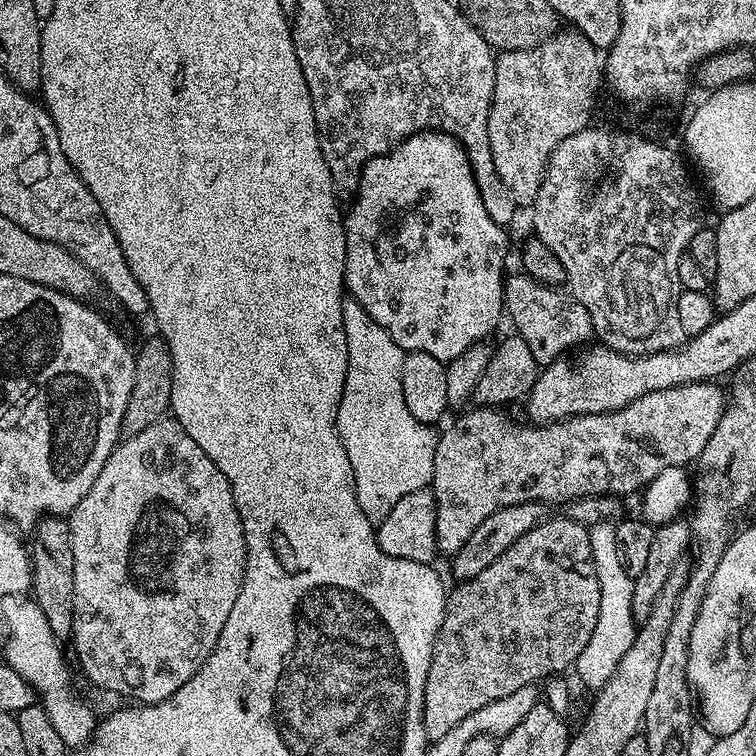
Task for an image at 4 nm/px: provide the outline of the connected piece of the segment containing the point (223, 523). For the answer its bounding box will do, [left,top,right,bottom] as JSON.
[67,418,246,704]

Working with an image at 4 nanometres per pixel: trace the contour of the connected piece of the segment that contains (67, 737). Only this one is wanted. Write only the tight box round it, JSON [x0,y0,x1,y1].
[3,598,98,750]

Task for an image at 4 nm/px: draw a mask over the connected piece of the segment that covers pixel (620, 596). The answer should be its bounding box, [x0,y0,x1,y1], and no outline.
[574,522,638,690]

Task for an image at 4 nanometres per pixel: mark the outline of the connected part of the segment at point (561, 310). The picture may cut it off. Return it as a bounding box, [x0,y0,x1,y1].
[504,270,593,366]

